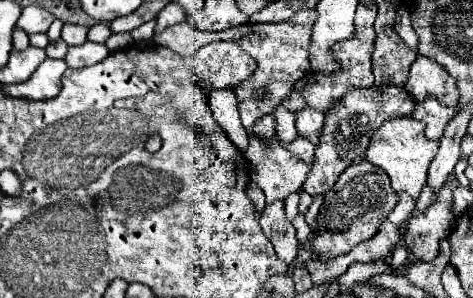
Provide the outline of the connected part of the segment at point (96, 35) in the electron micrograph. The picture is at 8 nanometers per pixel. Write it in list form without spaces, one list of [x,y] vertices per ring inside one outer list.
[[[107,22],[95,24],[95,26],[89,30],[89,34],[87,34],[87,38],[89,38],[91,42],[97,42],[97,44],[103,44],[109,36],[111,36],[111,30],[109,30],[109,24],[107,24]]]

